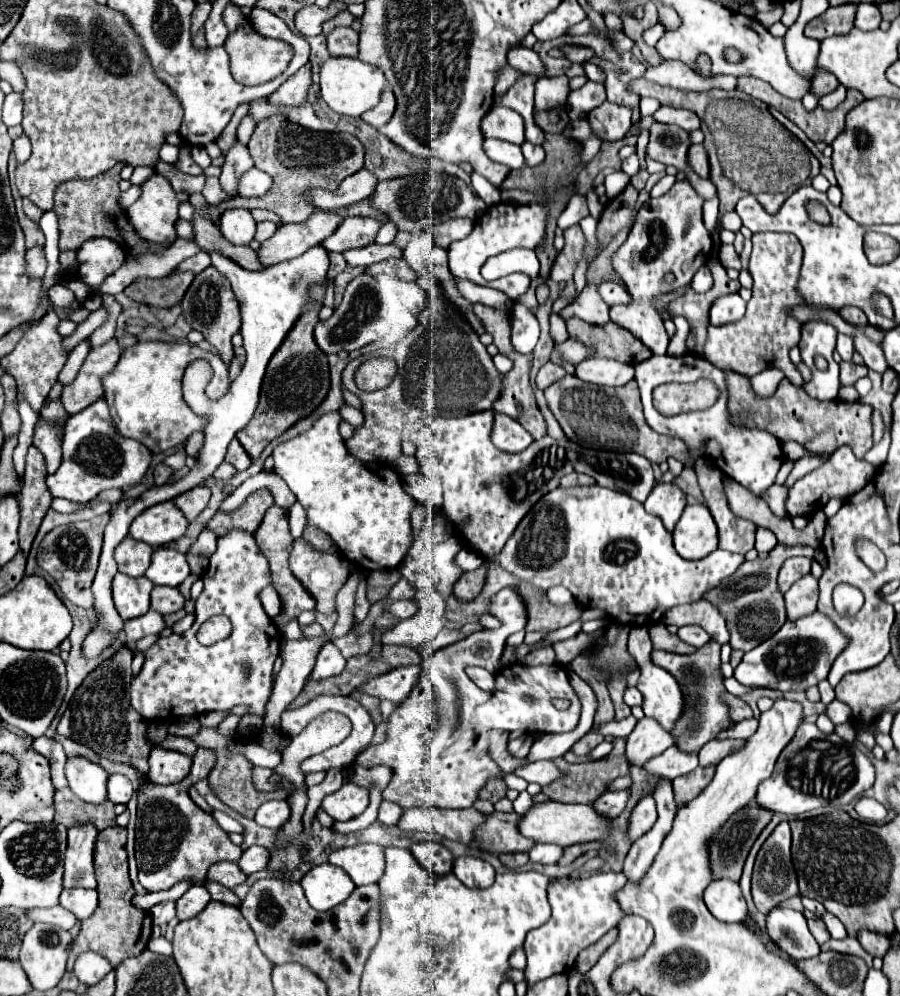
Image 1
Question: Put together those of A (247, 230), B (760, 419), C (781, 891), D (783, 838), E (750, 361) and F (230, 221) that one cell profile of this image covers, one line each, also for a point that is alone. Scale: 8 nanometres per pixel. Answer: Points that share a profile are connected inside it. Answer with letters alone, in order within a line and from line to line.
A F
B
C D
E

